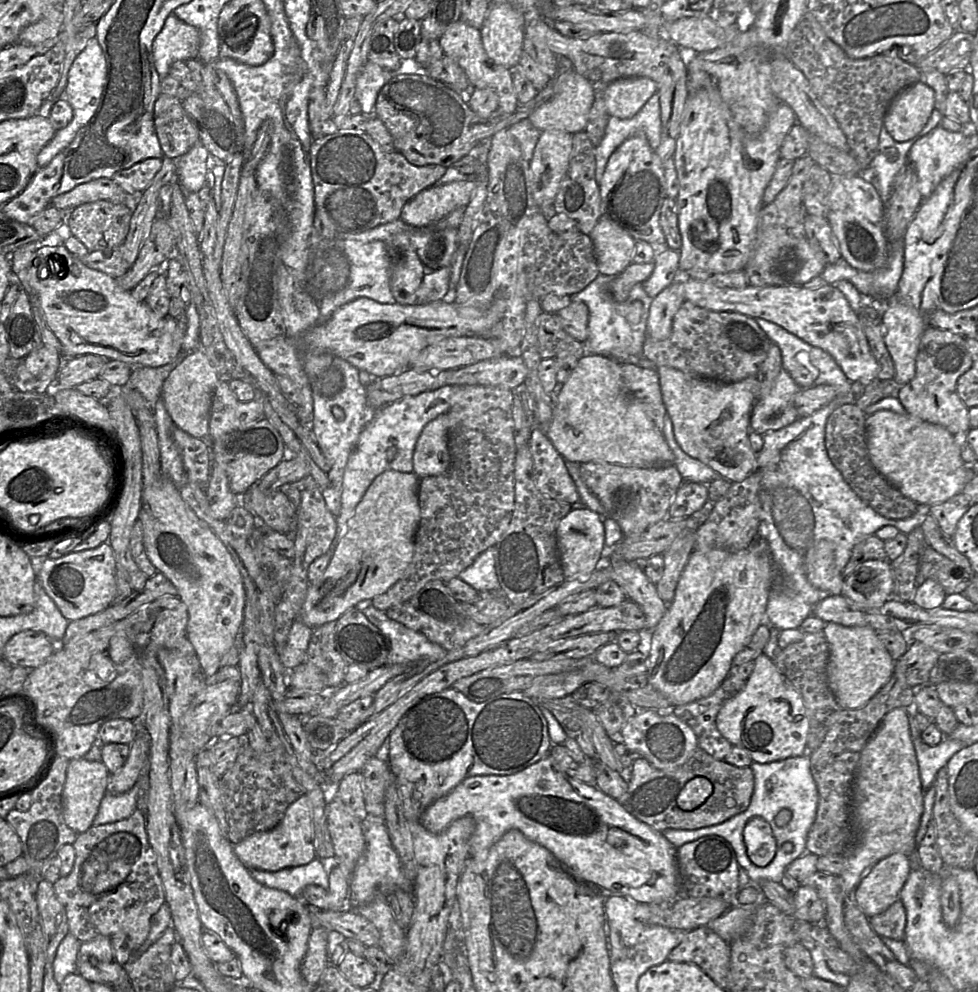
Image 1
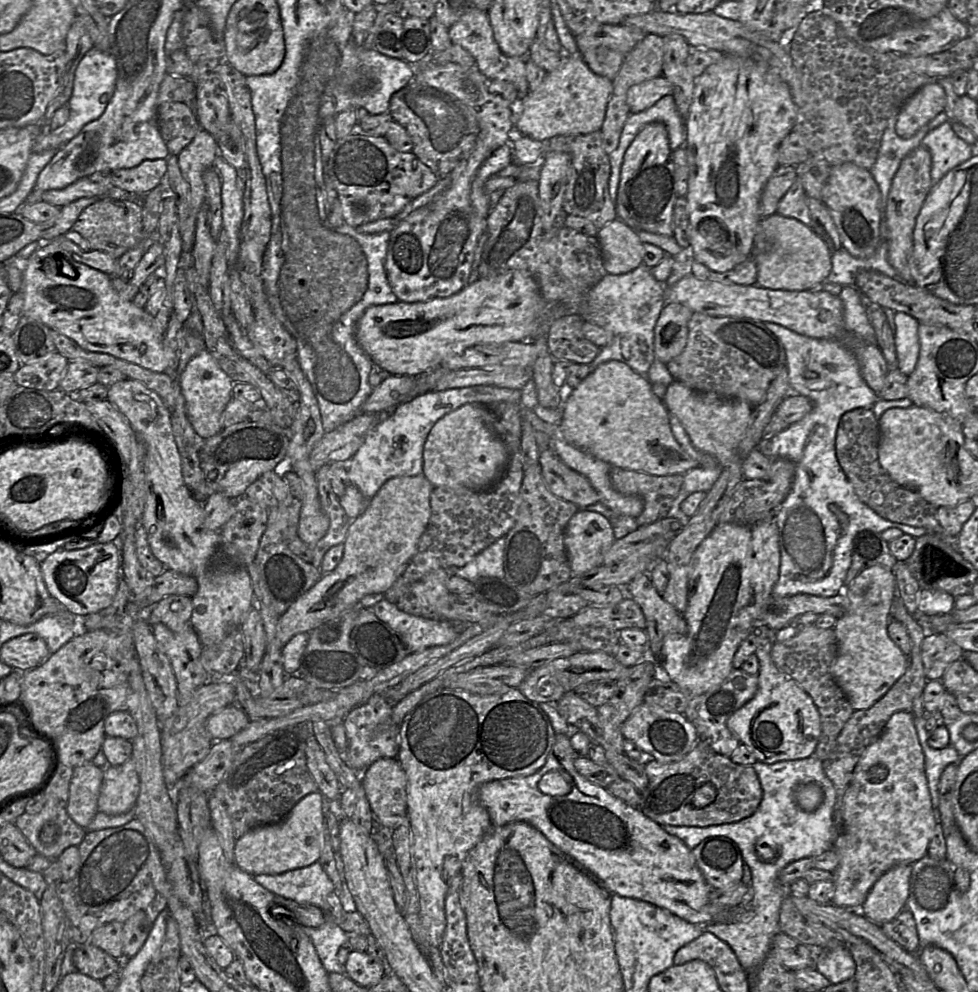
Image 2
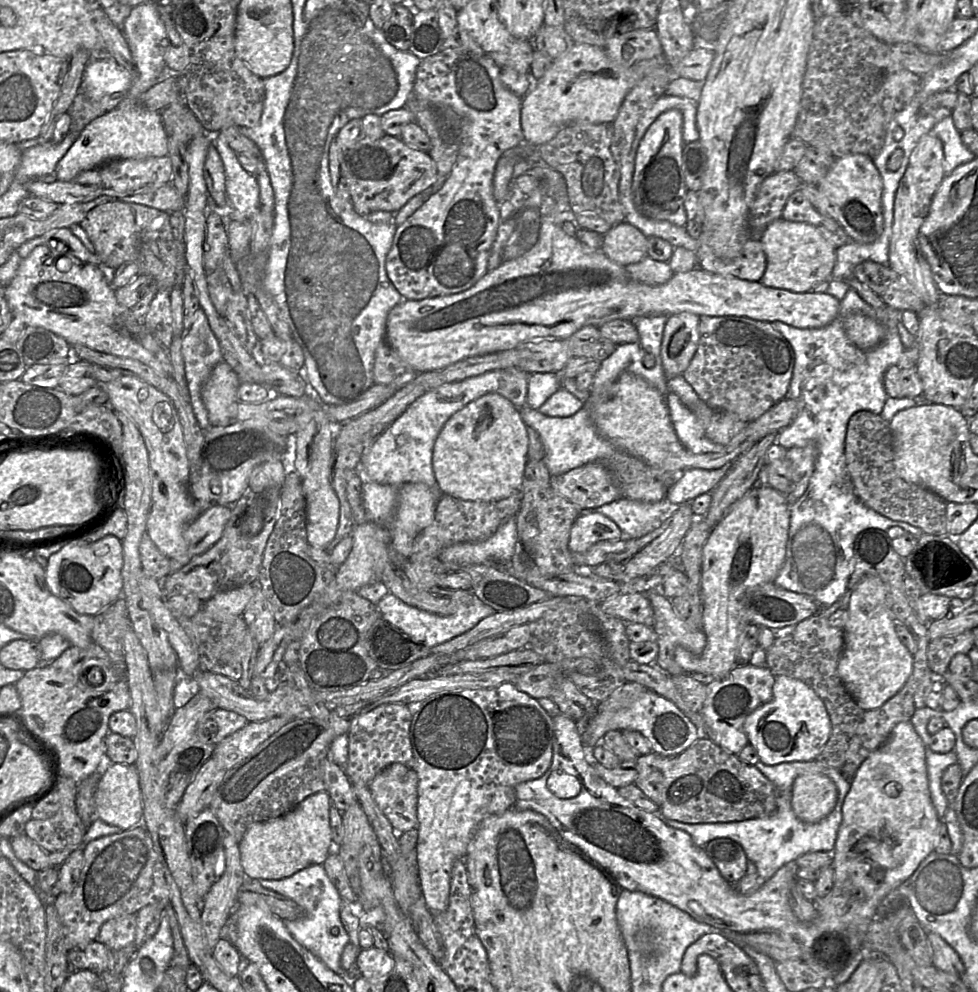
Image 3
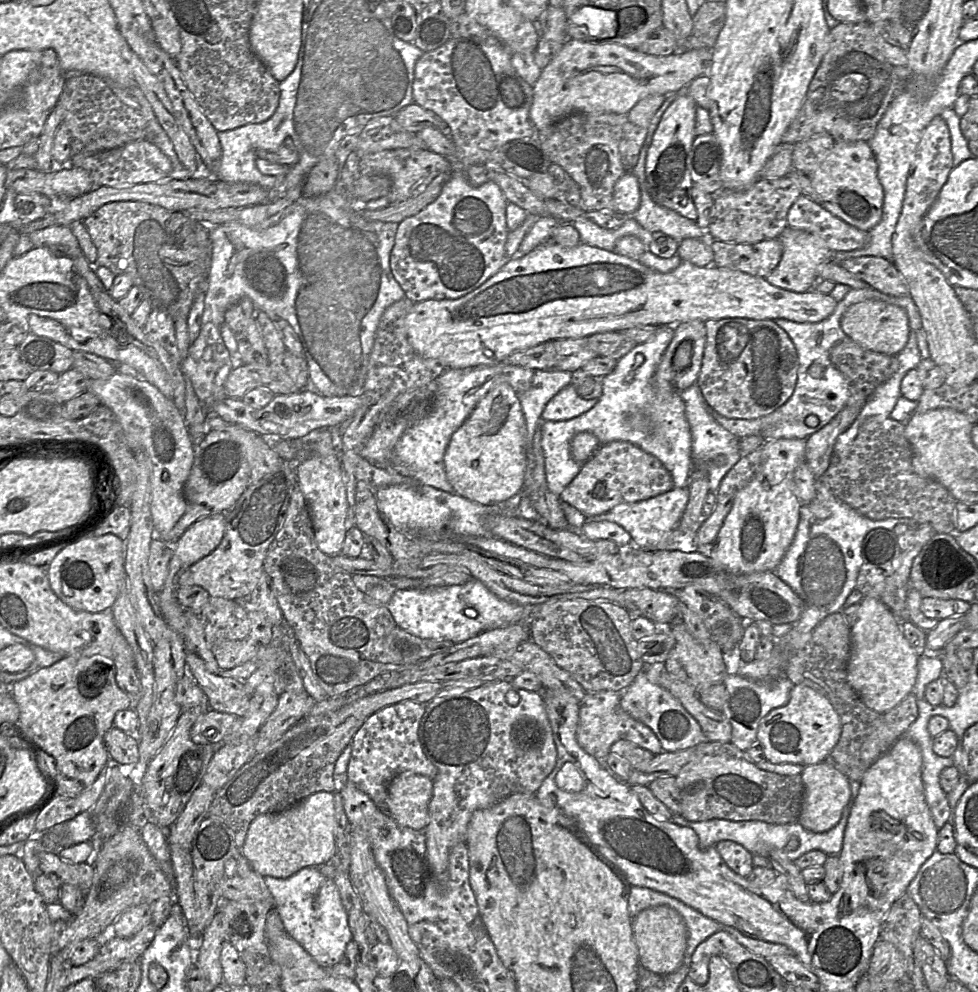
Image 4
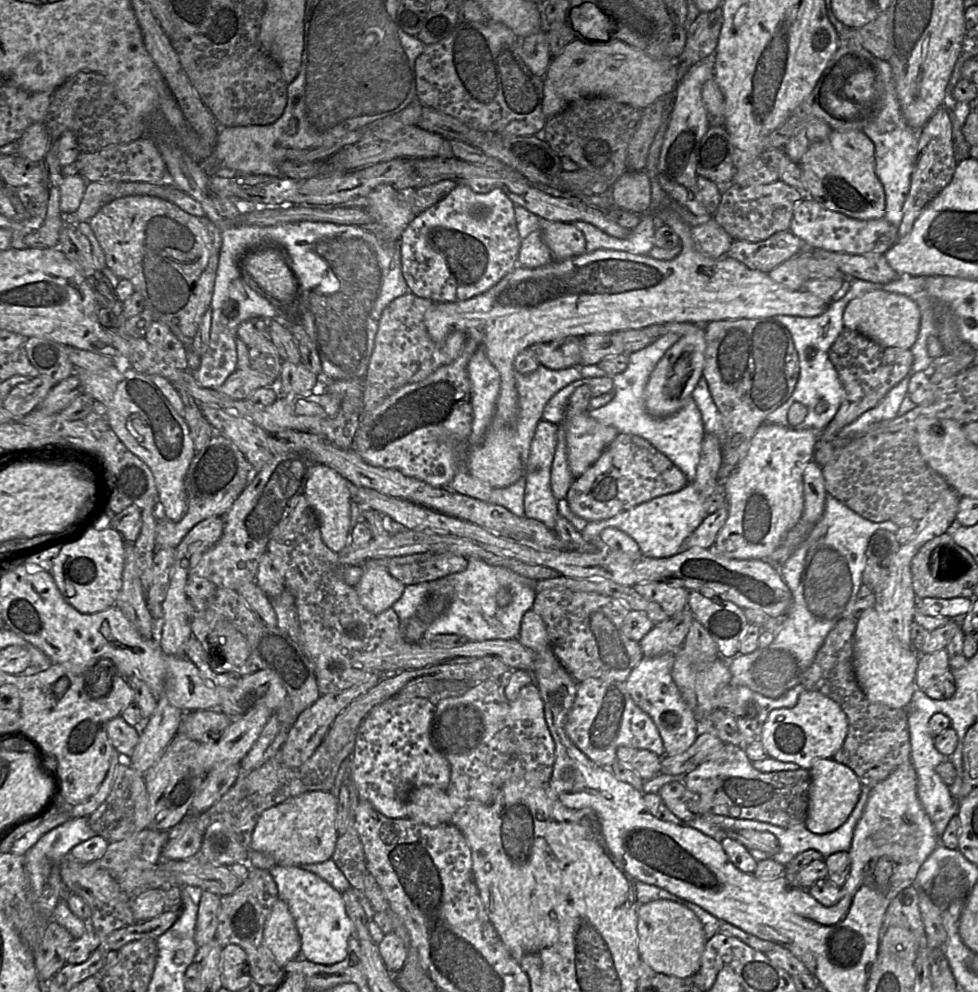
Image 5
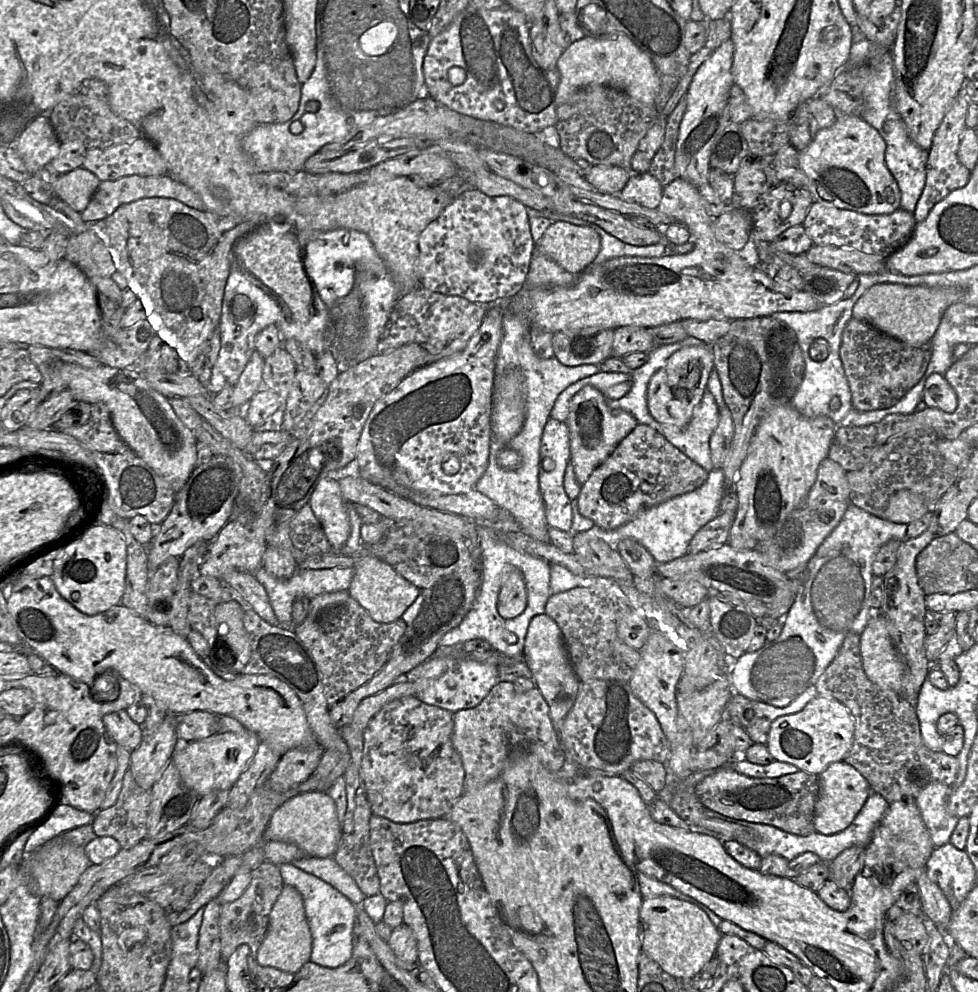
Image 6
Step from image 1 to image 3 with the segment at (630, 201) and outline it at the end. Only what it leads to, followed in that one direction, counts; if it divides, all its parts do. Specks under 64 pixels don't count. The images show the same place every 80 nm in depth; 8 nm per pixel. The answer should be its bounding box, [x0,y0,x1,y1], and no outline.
[631,109,688,226]

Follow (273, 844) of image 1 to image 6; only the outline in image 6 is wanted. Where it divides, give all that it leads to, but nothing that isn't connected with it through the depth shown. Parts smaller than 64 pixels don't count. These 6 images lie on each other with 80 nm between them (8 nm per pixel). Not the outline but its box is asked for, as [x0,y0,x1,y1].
[263,792,342,858]

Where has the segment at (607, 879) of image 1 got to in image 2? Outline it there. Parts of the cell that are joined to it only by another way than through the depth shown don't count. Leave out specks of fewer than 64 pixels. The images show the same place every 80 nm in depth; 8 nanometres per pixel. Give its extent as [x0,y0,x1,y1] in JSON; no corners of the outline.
[478,734,739,925]

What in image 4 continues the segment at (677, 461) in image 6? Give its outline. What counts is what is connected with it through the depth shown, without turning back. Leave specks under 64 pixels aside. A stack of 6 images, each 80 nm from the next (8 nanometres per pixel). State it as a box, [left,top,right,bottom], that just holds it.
[558,441,674,517]

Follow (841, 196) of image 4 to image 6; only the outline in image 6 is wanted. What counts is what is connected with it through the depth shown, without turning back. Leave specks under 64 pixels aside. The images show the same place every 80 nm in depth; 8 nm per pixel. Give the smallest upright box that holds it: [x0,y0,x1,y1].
[799,115,901,215]

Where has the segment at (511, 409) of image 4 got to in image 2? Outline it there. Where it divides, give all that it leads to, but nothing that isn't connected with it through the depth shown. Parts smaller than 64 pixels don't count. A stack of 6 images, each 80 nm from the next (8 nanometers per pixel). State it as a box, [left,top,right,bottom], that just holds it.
[423,403,509,491]

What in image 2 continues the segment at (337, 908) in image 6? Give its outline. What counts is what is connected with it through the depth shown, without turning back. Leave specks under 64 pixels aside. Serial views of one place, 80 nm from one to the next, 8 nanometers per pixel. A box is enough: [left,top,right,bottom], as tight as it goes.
[255,861,350,974]

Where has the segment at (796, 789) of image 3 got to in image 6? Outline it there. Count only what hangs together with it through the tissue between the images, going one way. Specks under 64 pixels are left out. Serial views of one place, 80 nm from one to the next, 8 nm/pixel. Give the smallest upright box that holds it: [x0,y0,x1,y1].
[814,761,872,835]

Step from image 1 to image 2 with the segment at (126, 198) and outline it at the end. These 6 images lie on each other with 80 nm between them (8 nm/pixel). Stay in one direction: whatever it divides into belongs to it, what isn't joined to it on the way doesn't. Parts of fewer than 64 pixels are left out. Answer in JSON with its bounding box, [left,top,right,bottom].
[42,172,114,207]

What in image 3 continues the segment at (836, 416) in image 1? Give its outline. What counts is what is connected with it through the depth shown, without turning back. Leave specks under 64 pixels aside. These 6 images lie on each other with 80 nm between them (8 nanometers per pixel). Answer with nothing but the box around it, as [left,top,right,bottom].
[845,411,947,535]

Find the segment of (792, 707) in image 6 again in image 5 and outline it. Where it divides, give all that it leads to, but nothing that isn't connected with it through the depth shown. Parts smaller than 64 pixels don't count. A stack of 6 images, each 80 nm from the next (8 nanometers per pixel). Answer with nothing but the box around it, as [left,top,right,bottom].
[732,685,807,747]

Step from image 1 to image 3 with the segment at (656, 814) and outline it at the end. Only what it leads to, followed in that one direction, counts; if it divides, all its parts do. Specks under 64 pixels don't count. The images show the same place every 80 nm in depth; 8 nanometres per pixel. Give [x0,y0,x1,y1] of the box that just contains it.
[656,736,777,824]

